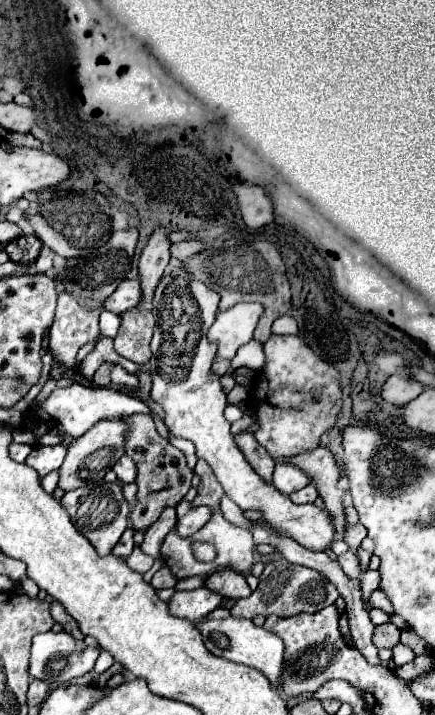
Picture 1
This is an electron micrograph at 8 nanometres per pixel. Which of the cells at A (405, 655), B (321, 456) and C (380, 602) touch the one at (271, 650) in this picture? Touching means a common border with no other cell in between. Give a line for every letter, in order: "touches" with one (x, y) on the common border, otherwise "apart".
A: apart
B: apart
C: apart

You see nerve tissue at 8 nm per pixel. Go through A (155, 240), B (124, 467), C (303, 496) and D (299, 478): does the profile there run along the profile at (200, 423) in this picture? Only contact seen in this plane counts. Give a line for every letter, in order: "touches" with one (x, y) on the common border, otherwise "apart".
A: touches (158, 281)
B: apart
C: touches (300, 503)
D: touches (279, 489)

